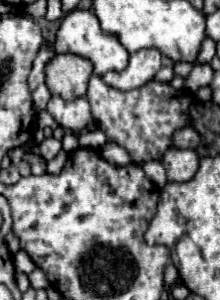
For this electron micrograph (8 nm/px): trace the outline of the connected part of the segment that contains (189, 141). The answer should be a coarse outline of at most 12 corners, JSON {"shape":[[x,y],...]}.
{"shape":[[192,126],[172,134],[174,148],[196,148],[200,134]]}

